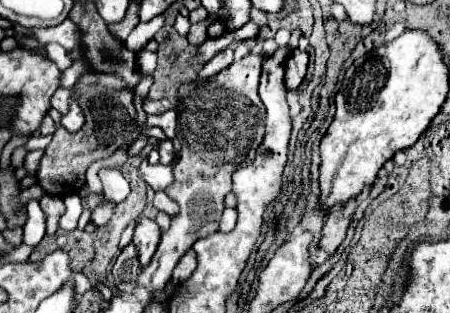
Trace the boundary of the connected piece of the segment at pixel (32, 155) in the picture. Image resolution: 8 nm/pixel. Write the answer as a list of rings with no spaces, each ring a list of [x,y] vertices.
[[[36,149],[36,151],[30,151],[30,153],[26,155],[24,165],[26,165],[28,173],[36,173],[36,169],[38,169],[38,165],[40,165],[40,159],[42,159],[42,155],[44,155],[44,149]]]

